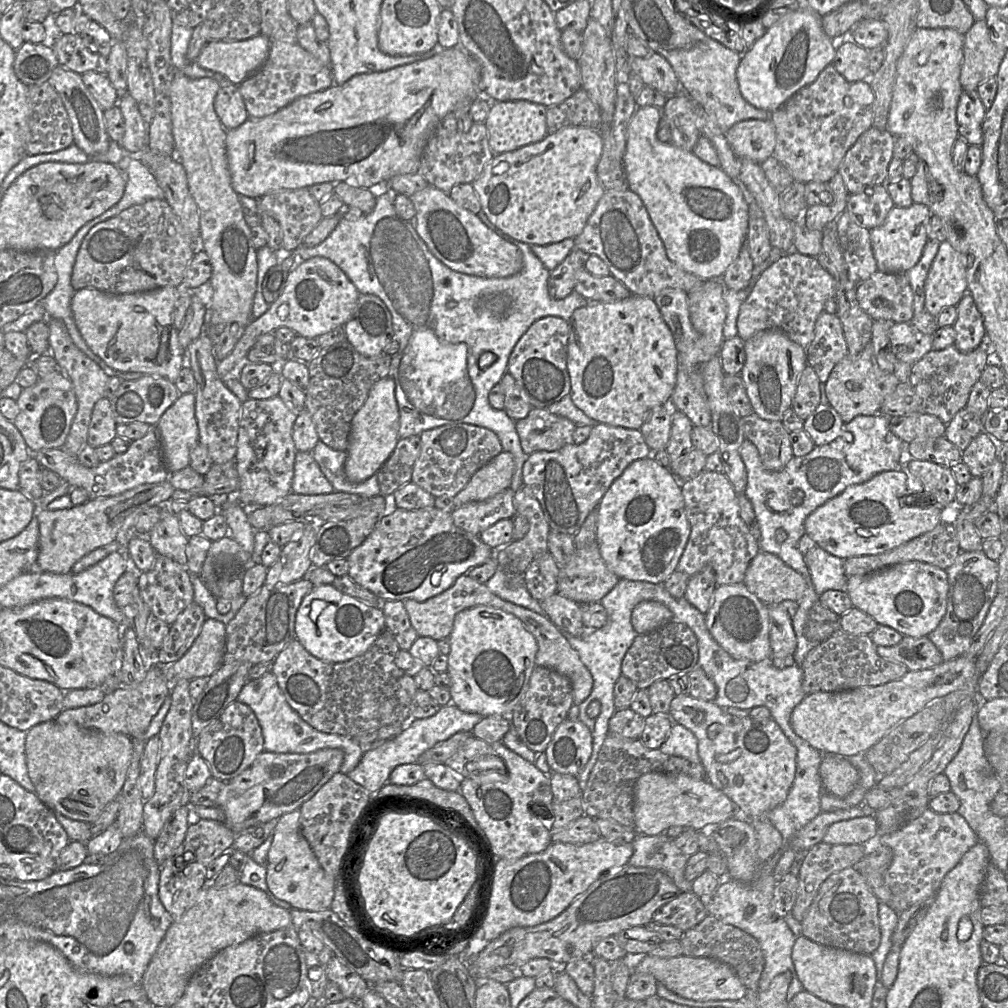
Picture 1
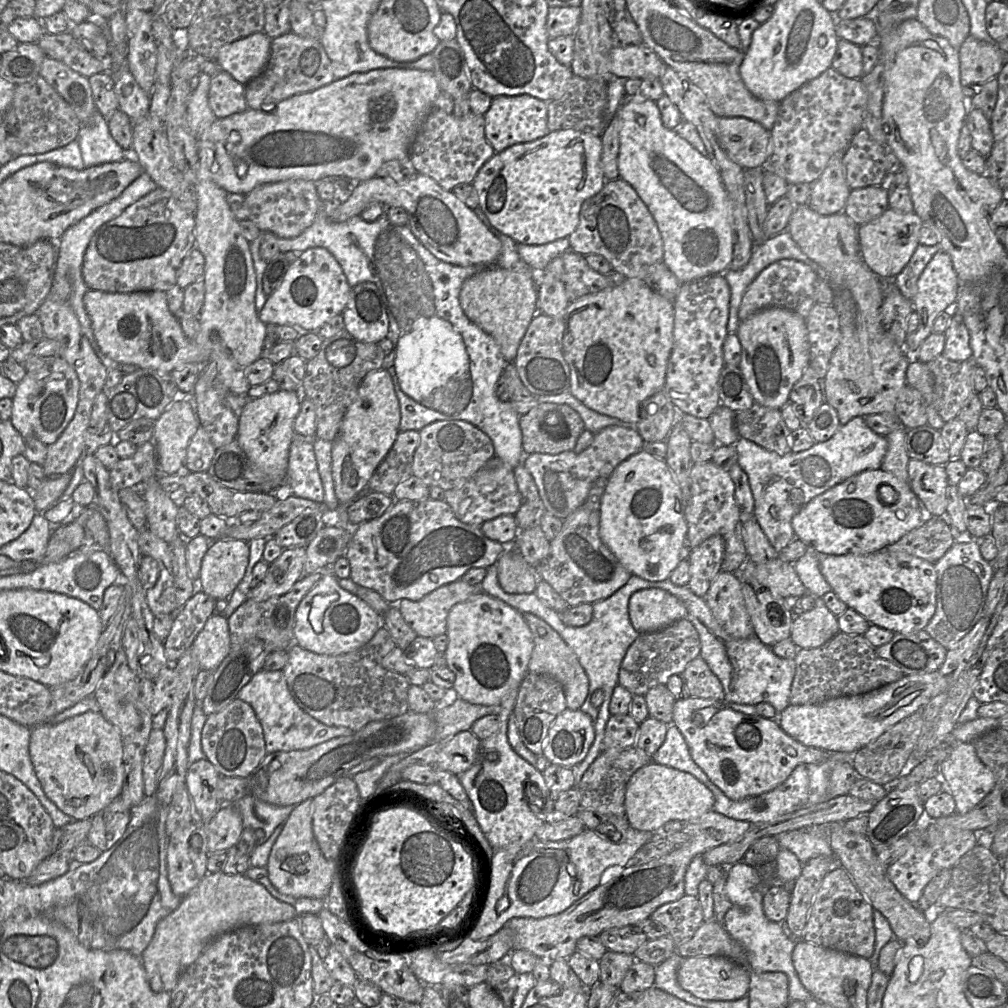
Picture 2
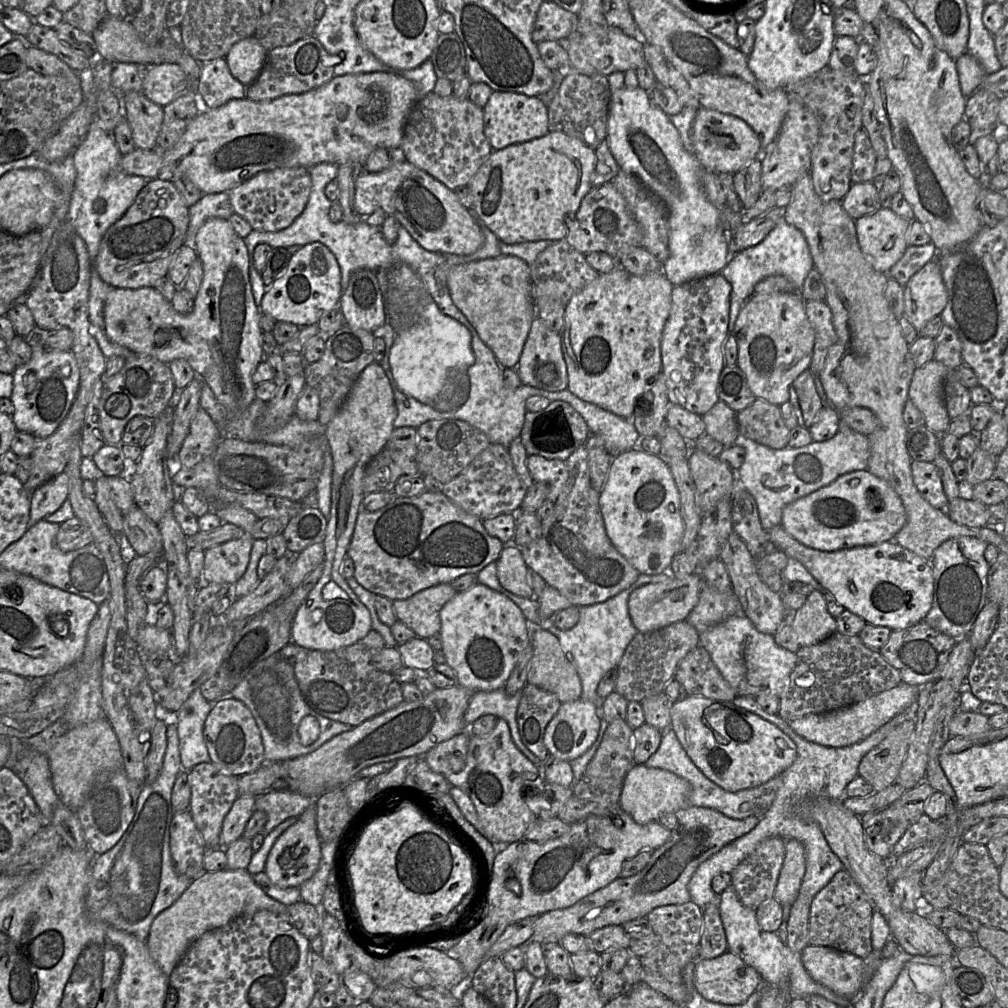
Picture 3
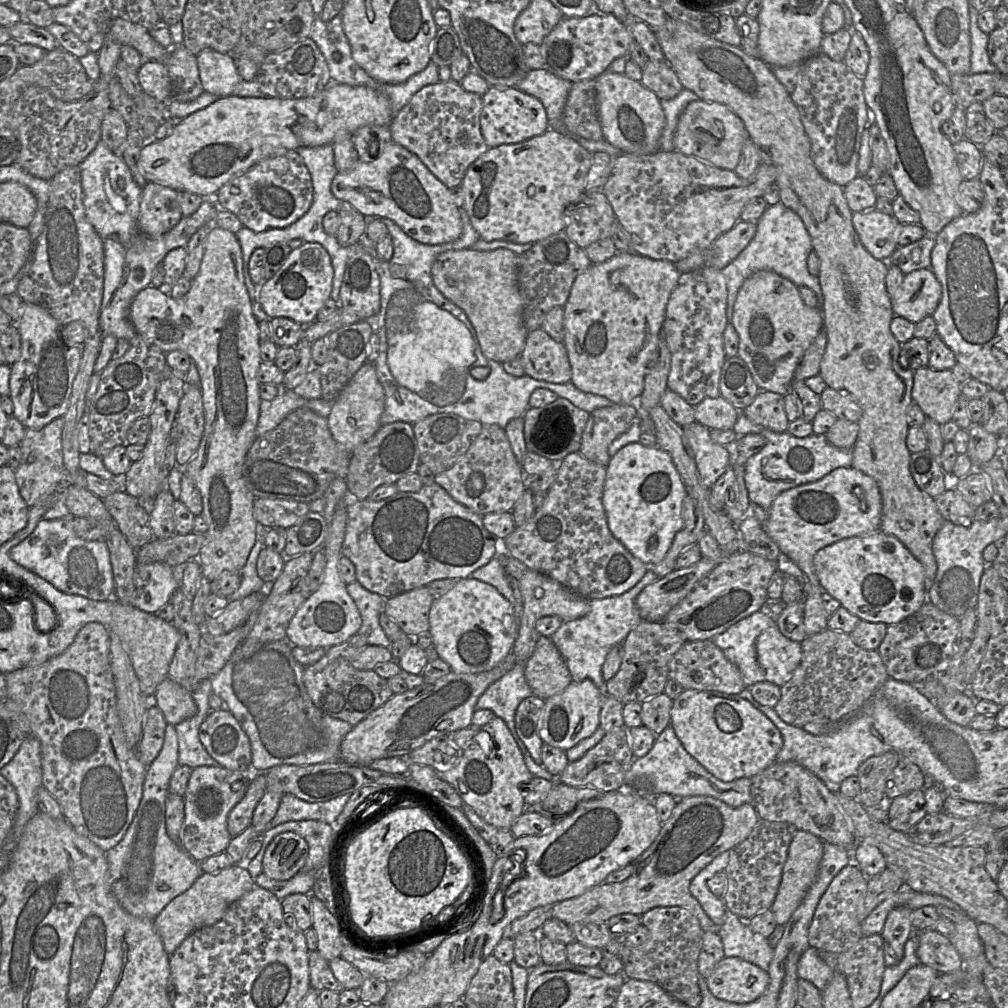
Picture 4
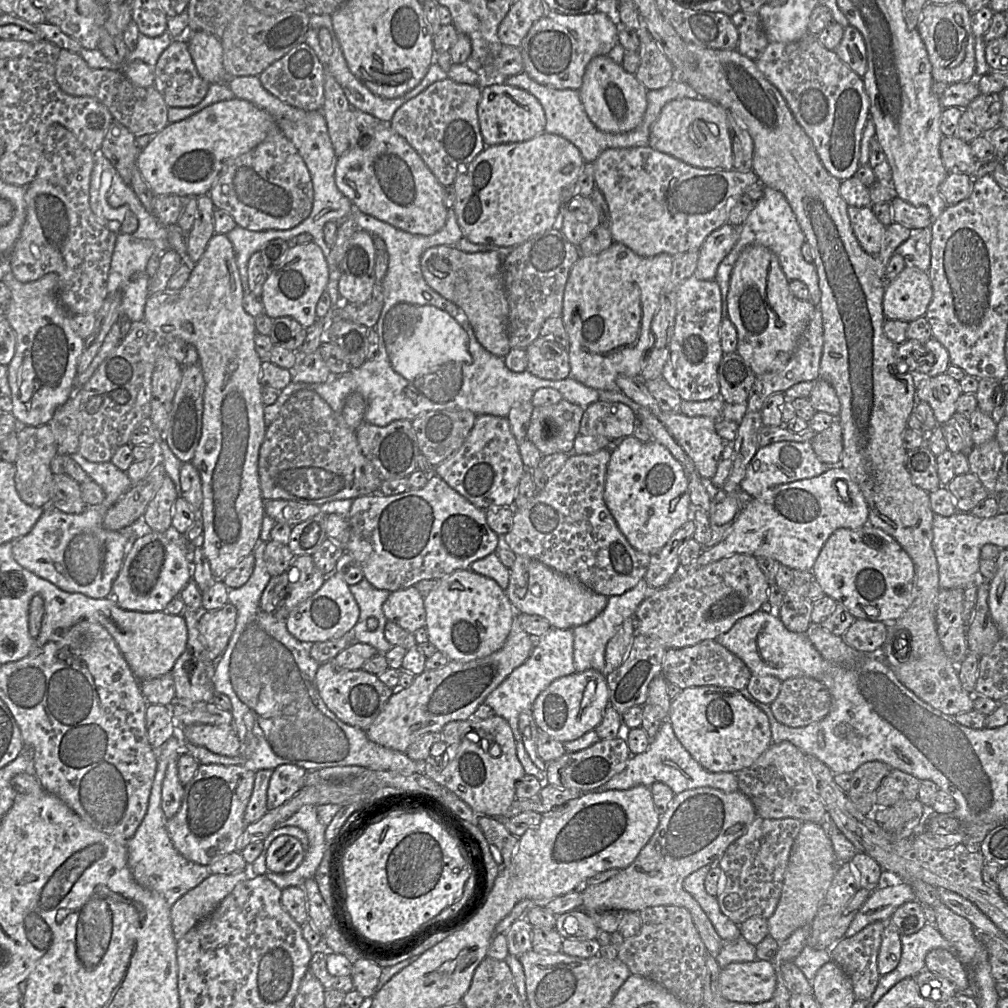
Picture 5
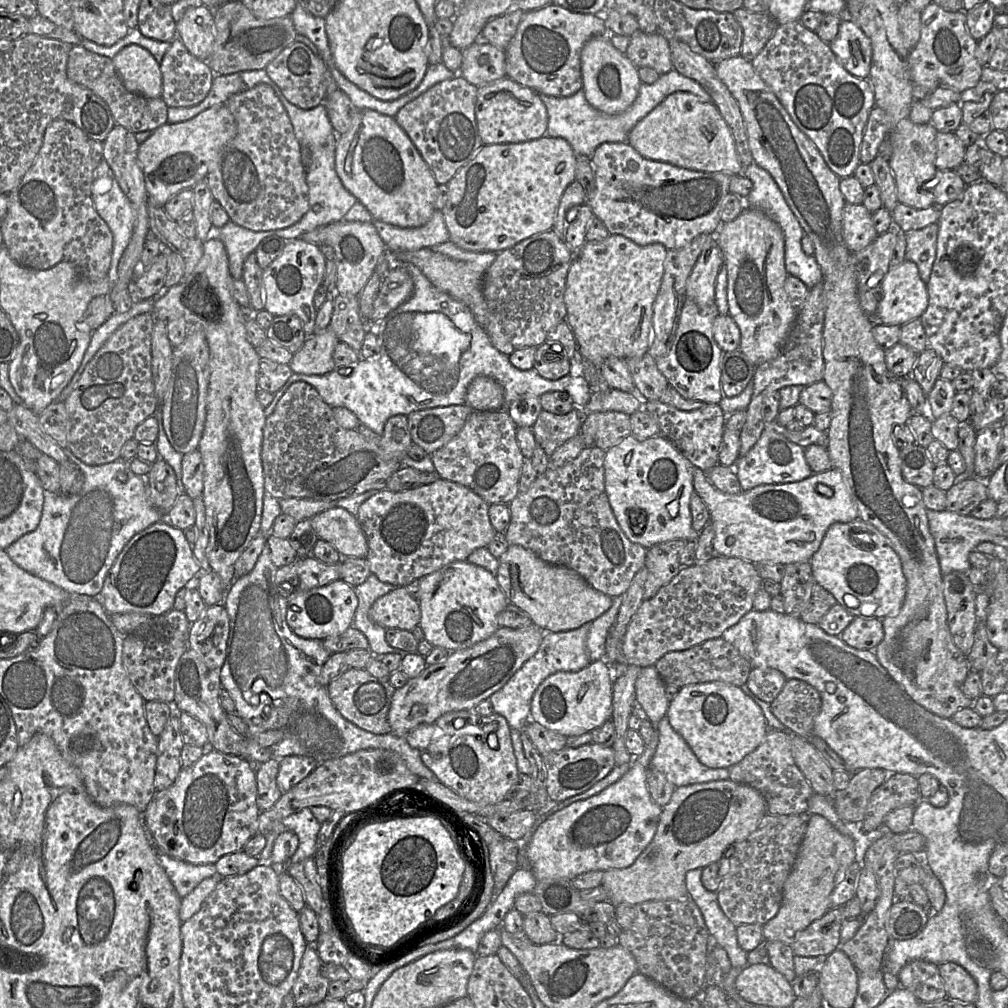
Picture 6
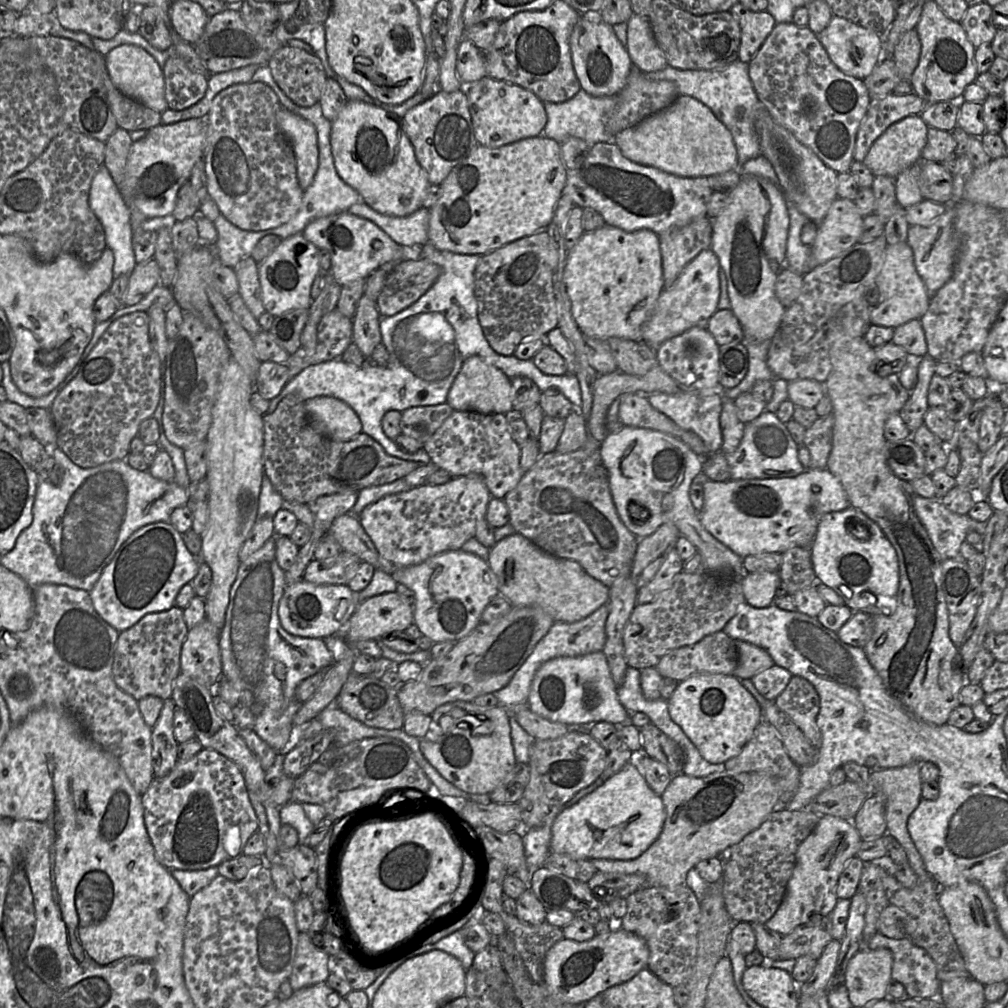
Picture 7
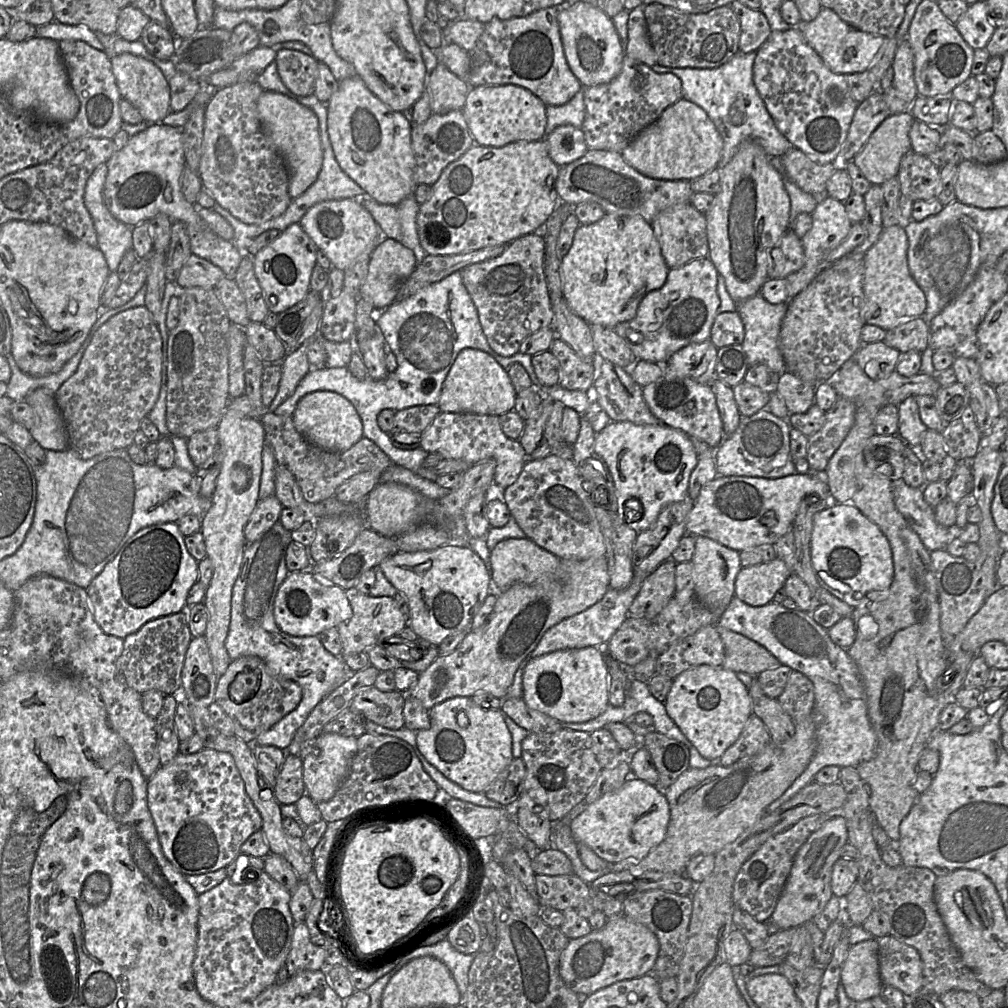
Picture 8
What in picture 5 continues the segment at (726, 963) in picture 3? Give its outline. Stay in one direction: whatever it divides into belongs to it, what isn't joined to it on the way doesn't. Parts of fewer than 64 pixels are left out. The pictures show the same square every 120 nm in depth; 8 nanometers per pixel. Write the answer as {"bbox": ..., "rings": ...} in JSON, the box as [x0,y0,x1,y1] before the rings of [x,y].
{"bbox":[719,962,777,1003],"rings":[[[732,962],[719,973],[719,989],[728,1001],[761,1003],[775,992],[777,977],[773,962]]]}

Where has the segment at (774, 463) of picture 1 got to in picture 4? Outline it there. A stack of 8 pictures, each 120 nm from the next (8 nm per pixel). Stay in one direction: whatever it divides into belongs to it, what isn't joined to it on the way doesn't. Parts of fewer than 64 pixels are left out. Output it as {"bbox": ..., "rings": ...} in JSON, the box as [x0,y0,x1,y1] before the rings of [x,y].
{"bbox":[741,390,789,433],"rings":[[[759,390],[752,403],[741,411],[755,425],[775,433],[787,431],[789,421],[784,411],[783,396]]]}

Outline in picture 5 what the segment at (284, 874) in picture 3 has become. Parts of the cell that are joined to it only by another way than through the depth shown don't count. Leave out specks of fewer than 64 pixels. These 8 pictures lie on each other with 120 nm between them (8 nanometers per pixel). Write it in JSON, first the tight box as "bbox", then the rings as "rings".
{"bbox":[267,835,304,873],"rings":[[[290,835],[277,837],[270,845],[267,856],[267,870],[273,873],[288,873],[296,870],[304,859],[302,843]]]}

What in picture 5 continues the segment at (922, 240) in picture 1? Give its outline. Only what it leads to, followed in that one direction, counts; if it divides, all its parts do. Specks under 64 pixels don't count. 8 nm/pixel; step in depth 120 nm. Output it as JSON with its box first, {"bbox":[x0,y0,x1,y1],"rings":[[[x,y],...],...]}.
{"bbox":[848,206,886,255],"rings":[[[848,206],[848,217],[863,250],[870,255],[876,255],[880,251],[886,226],[876,218],[871,206]]]}

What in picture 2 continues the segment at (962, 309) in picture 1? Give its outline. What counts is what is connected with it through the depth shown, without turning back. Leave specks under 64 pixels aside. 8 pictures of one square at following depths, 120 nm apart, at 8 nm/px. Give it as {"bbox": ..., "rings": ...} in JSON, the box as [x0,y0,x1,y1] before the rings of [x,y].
{"bbox":[942,312,973,362],"rings":[[[953,312],[944,335],[945,347],[942,355],[945,358],[957,362],[972,359],[973,351],[970,347],[970,335],[962,315]]]}

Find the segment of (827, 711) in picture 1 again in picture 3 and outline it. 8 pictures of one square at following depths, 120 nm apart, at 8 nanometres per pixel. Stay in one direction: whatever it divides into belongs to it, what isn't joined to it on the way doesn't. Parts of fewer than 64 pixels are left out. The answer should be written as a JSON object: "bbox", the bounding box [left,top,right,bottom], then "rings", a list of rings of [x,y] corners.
{"bbox":[788,682,919,748],"rings":[[[902,682],[894,688],[852,705],[827,713],[808,715],[788,723],[795,733],[809,742],[835,748],[849,746],[864,740],[893,717],[908,709],[918,700],[919,689],[918,686]]]}

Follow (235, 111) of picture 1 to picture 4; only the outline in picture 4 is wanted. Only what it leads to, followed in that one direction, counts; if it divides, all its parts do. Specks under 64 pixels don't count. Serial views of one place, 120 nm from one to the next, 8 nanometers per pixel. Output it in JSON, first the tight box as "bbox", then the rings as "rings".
{"bbox":[196,48,242,98],"rings":[[[207,48],[196,56],[196,60],[205,92],[219,98],[233,95],[235,87],[242,79],[232,55]]]}

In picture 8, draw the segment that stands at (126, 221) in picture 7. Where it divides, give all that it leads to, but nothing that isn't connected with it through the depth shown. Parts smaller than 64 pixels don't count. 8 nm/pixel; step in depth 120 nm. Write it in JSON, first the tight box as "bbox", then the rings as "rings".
{"bbox":[84,163,132,272],"rings":[[[106,163],[98,165],[88,178],[84,203],[92,217],[98,248],[104,254],[110,272],[118,269],[125,252],[132,248],[132,227],[117,220],[107,208],[103,190],[108,173]]]}

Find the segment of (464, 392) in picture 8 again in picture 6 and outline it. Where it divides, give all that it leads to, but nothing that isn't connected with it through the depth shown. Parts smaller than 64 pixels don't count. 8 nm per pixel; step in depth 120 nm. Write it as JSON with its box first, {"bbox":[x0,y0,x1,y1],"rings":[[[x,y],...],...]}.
{"bbox":[465,376,504,411],"rings":[[[477,376],[467,389],[465,404],[478,411],[503,410],[504,389],[491,377]]]}

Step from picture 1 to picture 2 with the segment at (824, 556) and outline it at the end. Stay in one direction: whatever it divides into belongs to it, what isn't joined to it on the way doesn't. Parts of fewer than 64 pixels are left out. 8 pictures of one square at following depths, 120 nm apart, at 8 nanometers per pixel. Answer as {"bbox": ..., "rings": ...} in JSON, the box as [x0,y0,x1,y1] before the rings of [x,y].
{"bbox":[789,549,832,598],"rings":[[[808,549],[803,557],[795,562],[789,562],[793,565],[808,594],[817,598],[822,598],[826,593],[832,591],[830,584],[821,573],[820,555],[827,554]]]}

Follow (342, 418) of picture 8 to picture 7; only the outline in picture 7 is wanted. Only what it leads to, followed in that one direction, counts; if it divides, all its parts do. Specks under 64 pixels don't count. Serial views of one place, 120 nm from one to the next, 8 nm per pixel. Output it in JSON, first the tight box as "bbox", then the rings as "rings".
{"bbox":[305,396,362,442],"rings":[[[316,396],[305,402],[308,420],[321,434],[344,442],[362,432],[357,413],[344,401],[331,396]]]}

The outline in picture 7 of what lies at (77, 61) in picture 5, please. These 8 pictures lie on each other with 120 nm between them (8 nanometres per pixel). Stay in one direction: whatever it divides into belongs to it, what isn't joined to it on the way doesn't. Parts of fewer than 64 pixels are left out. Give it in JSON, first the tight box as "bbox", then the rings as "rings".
{"bbox":[105,79,161,132],"rings":[[[105,79],[108,100],[118,128],[128,132],[136,130],[150,130],[161,124],[161,113],[142,103],[124,95],[111,81]]]}

